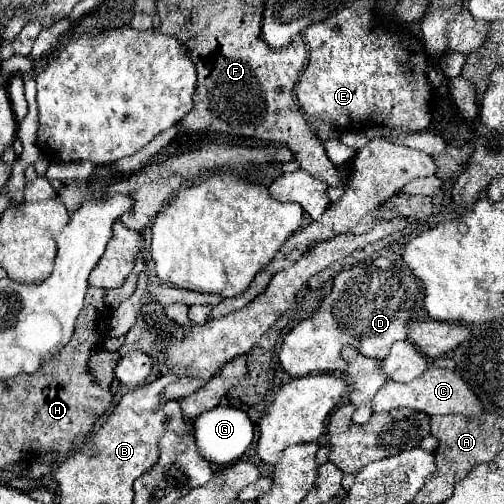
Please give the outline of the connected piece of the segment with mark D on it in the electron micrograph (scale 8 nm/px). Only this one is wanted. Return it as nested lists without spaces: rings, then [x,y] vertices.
[[[379,241],[359,247],[359,263],[341,271],[333,281],[333,291],[321,303],[317,313],[301,321],[285,337],[279,349],[279,363],[291,377],[311,373],[345,371],[341,349],[353,345],[367,357],[385,359],[395,341],[407,339],[411,311],[419,303],[421,285],[401,259],[393,259],[379,249]]]

